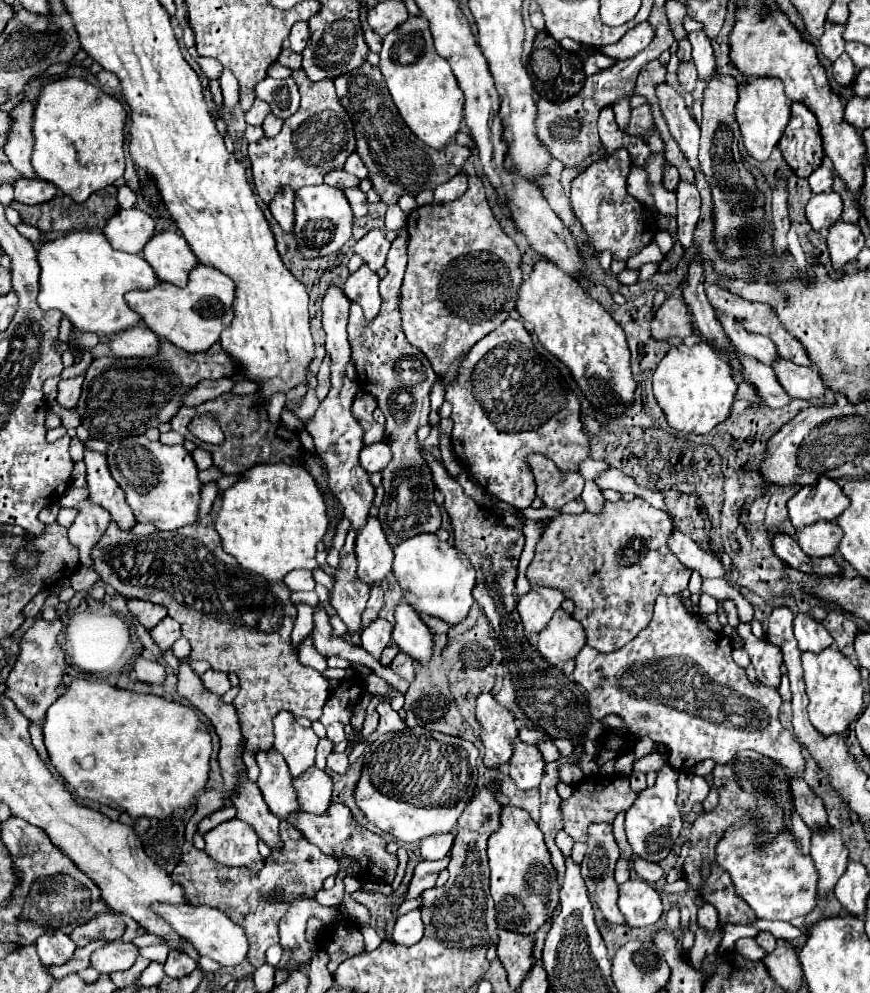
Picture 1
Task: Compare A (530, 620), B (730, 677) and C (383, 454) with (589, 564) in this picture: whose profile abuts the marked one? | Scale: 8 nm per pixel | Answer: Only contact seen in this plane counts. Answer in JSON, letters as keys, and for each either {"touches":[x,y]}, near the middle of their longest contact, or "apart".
{"A":{"touches":[550,588]},"B":{"touches":[639,632]},"C":"apart"}

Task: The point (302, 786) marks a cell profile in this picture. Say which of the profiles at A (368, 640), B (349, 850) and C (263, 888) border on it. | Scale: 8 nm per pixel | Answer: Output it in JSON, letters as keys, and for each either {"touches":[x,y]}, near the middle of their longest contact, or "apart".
{"A":"apart","B":{"touches":[317,814]},"C":"apart"}

